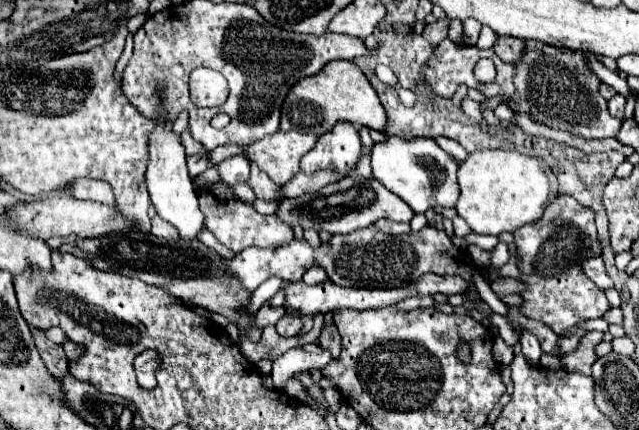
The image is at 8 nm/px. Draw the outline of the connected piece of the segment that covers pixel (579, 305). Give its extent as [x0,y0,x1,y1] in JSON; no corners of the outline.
[515,195,611,335]

